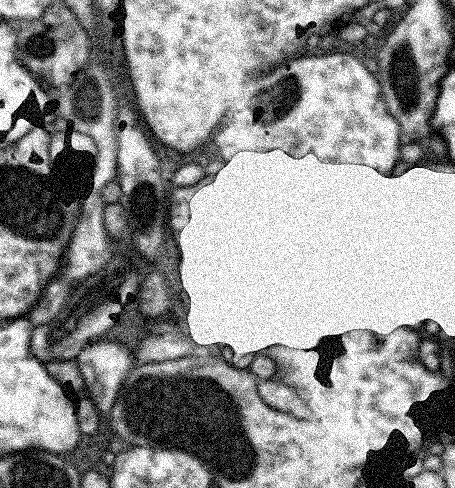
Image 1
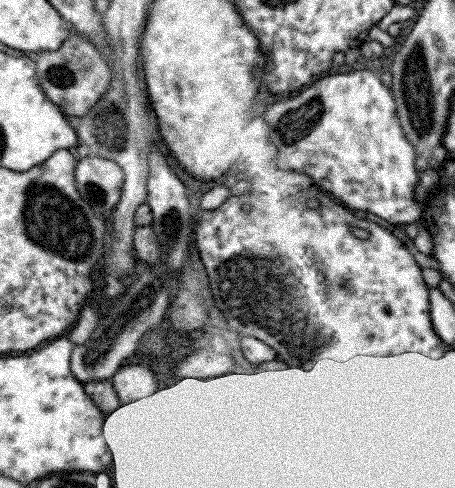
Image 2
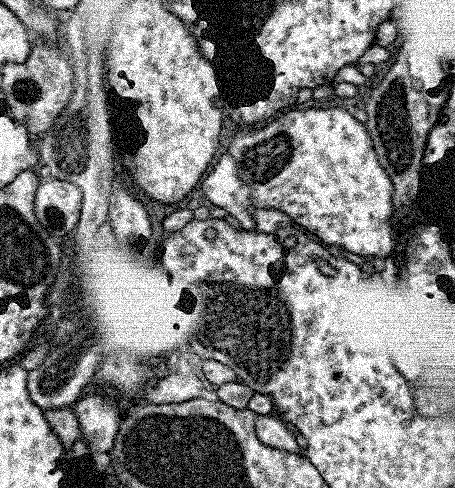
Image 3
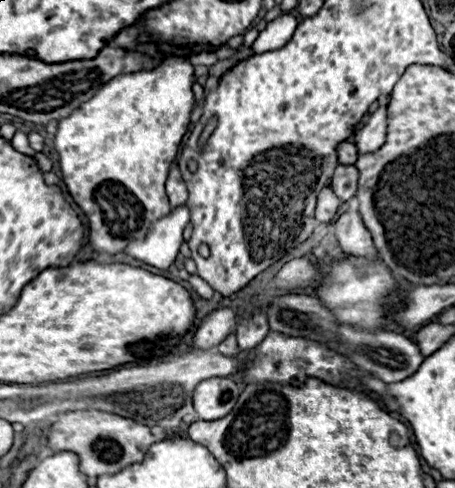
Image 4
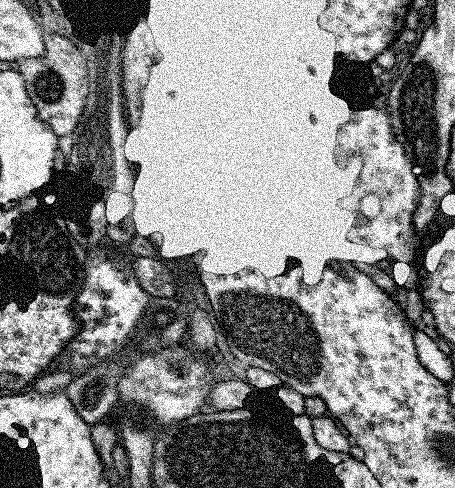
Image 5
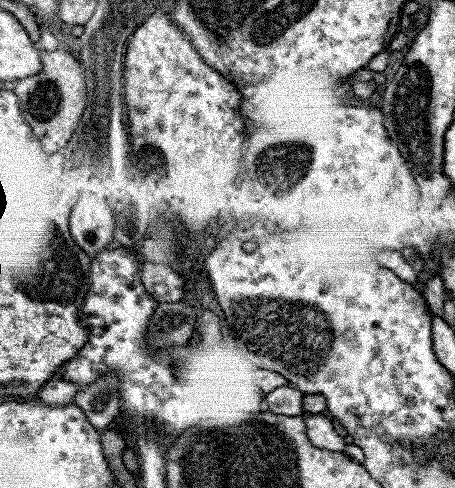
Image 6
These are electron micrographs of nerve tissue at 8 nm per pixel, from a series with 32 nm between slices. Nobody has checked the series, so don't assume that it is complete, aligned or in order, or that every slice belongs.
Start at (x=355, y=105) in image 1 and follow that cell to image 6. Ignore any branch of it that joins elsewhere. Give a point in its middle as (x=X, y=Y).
(x=336, y=164)

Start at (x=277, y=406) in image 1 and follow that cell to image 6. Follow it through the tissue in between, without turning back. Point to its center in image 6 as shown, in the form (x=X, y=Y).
(x=321, y=434)

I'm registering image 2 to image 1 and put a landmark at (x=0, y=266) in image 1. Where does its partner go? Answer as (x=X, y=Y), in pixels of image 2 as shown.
(x=41, y=287)

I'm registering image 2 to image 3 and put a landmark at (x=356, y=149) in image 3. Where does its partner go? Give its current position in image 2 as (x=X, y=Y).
(x=380, y=113)

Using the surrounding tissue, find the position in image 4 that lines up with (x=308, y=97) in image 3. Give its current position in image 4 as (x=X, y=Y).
(x=53, y=175)

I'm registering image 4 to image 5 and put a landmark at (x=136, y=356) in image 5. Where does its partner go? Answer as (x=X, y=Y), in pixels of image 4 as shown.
(x=335, y=327)

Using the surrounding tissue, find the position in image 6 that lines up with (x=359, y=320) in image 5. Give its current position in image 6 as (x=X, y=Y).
(x=379, y=313)

